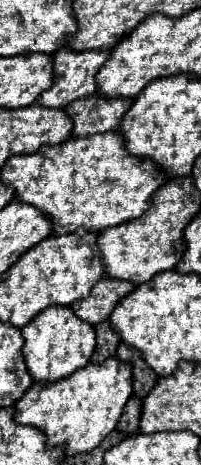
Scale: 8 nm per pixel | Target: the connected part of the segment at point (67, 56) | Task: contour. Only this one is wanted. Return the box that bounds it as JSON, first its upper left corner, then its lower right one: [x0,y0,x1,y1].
[36,49,108,109]

